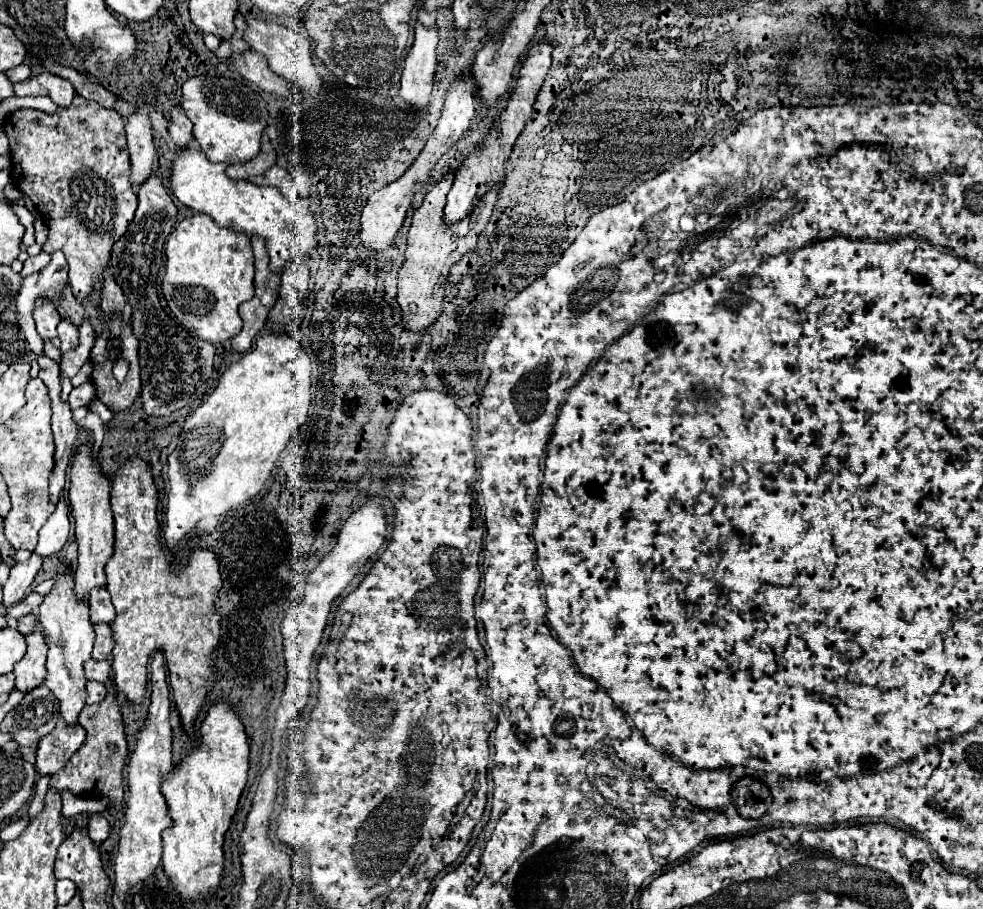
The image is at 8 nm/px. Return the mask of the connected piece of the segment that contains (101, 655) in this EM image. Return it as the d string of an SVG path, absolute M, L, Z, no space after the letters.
M96 624L94 632L96 632L96 642L94 642L92 658L94 660L108 660L112 656L114 646L116 646L112 630L110 630L108 624Z

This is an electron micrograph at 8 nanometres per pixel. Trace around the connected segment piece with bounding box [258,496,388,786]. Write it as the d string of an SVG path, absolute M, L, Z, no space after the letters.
M372 496L362 504L342 526L338 534L338 544L334 550L324 556L320 566L306 578L304 586L304 598L300 604L296 604L292 610L288 610L286 618L282 620L280 628L284 634L284 646L286 646L286 660L288 660L288 684L286 692L282 696L282 704L276 710L276 730L274 730L274 750L272 750L272 762L268 770L262 774L258 786L278 786L278 770L280 770L280 742L288 728L288 722L294 720L308 704L310 698L310 664L314 658L314 652L318 644L322 642L322 632L328 624L328 614L332 608L334 598L352 582L352 578L366 566L366 562L382 548L386 542L386 514L382 510L382 498Z

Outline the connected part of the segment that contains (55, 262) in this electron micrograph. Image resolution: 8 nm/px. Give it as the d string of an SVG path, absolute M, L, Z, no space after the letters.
M62 252L52 254L52 262L46 268L24 278L24 284L16 302L16 316L34 354L42 354L42 348L44 348L44 342L40 342L40 334L36 332L36 326L32 320L36 300L48 298L52 302L58 302L66 286L68 286L68 264Z

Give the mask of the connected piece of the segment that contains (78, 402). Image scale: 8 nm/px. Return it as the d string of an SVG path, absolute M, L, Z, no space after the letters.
M84 382L84 384L80 384L78 388L74 388L72 392L70 392L70 406L72 406L72 410L76 410L76 408L80 408L80 406L88 406L94 398L96 398L96 384L94 382Z

